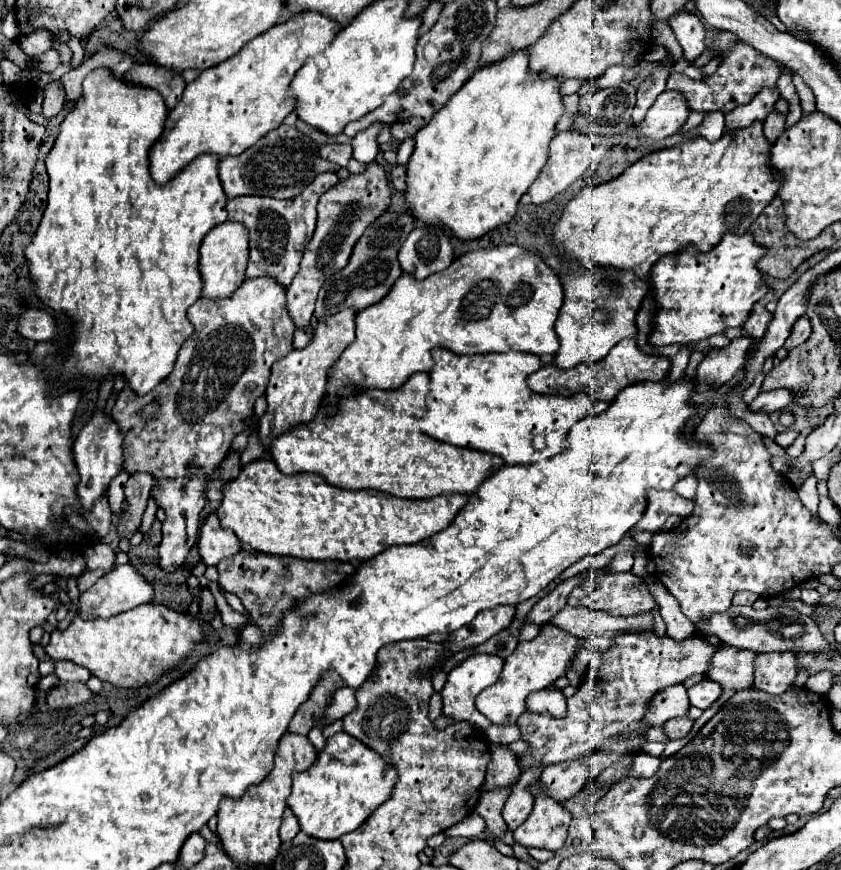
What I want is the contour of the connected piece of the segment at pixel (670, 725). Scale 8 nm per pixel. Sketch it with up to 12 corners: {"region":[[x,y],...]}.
{"region":[[672,718],[662,730],[668,740],[688,734],[694,722],[690,718]]}

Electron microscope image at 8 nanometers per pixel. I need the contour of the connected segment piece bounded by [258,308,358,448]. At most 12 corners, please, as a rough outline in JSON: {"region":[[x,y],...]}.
{"region":[[358,312],[322,318],[272,366],[260,442],[314,418]]}

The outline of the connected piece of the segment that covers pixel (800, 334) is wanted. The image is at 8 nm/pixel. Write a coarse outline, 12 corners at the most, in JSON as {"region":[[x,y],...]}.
{"region":[[800,316],[784,348],[796,348],[810,336],[810,322]]}

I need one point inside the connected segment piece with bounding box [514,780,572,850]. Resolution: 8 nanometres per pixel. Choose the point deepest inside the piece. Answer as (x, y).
(547, 826)

